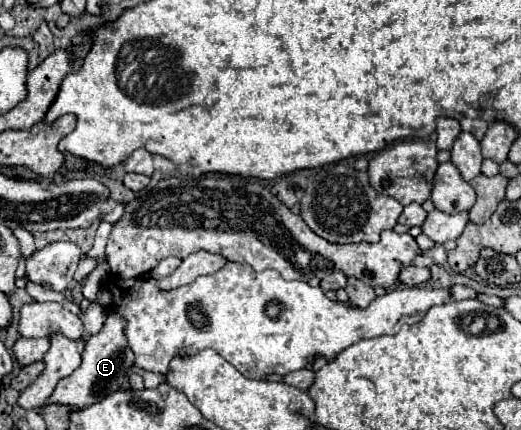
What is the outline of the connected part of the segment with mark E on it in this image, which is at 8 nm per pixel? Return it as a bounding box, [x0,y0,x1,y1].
[47,311,135,409]

